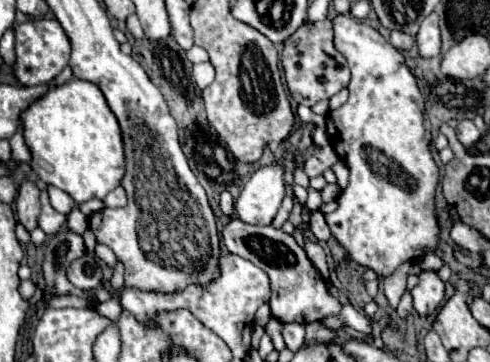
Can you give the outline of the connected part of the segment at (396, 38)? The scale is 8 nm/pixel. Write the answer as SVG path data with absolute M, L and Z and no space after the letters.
M395 30L395 32L391 32L391 44L393 44L397 50L411 50L413 44L415 44L415 38L409 36L409 34L405 34L405 32Z

